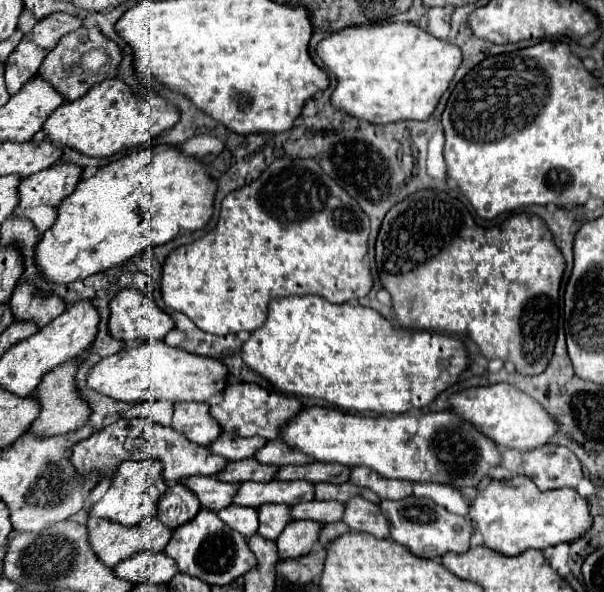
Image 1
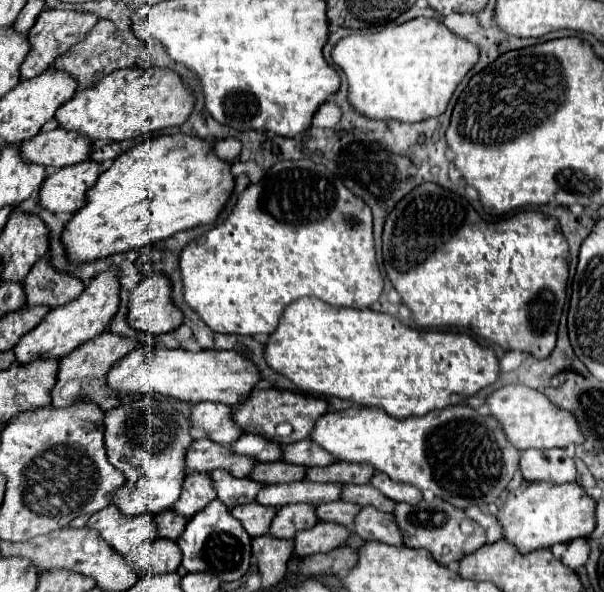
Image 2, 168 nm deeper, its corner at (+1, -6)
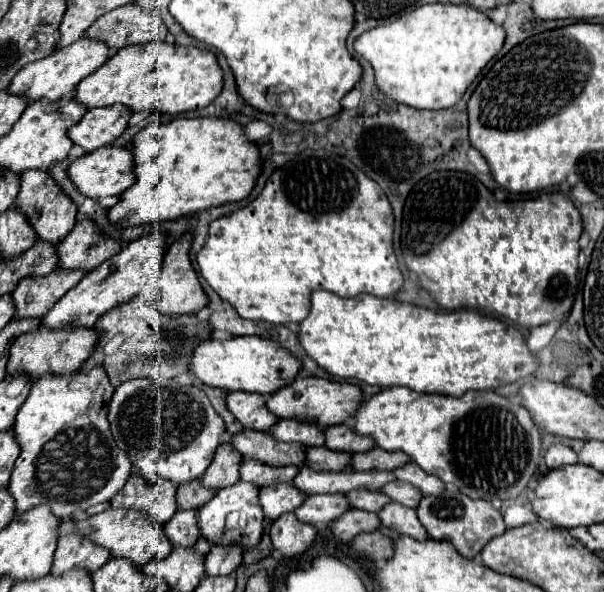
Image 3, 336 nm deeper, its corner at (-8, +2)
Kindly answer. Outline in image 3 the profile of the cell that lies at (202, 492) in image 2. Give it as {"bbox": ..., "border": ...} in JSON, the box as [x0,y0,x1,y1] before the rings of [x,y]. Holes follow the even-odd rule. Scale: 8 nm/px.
{"bbox":[202,445,244,491],"border":[[[218,445],[214,459],[202,477],[202,483],[218,491],[240,481],[240,461],[244,459],[240,457],[240,453],[236,453],[236,449],[232,449],[232,445]]]}

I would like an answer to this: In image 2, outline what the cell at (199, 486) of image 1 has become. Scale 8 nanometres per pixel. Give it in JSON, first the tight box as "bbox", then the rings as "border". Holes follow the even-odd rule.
{"bbox":[211,469,263,509],"border":[[[219,469],[211,473],[211,481],[213,481],[213,487],[215,487],[217,499],[223,501],[229,509],[233,509],[235,505],[247,505],[247,503],[255,501],[257,491],[263,487],[263,485],[249,481],[249,479],[229,477],[227,471],[223,473]]]}

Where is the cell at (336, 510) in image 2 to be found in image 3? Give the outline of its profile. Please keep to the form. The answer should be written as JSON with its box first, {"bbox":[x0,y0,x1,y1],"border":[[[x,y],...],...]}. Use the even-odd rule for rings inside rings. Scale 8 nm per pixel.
{"bbox":[348,491,392,511],"border":[[[350,491],[348,493],[350,505],[356,509],[364,509],[364,511],[380,511],[384,505],[388,505],[392,499],[384,497],[384,493],[376,493],[376,491]]]}

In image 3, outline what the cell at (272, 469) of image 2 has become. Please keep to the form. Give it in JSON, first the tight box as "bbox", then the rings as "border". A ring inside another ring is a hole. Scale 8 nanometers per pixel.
{"bbox":[306,447,352,471],"border":[[[324,447],[306,449],[306,465],[314,471],[344,471],[348,469],[348,461],[352,461],[348,453],[332,453],[332,449]]]}

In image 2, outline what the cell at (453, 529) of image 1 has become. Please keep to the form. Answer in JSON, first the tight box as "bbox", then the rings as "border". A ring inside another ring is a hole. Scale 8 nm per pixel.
{"bbox":[393,499,485,565],"border":[[[433,499],[431,503],[421,501],[417,505],[397,503],[393,515],[403,533],[403,545],[429,551],[439,565],[453,565],[485,543],[485,531],[475,521],[467,519],[461,509],[455,509],[443,499]]]}

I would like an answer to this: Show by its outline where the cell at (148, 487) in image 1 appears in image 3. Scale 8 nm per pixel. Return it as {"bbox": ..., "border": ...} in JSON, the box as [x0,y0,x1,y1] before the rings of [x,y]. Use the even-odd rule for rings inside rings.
{"bbox":[108,379,226,485],"border":[[[132,379],[116,387],[114,397],[108,407],[108,421],[112,435],[122,451],[126,451],[132,461],[134,471],[146,477],[148,483],[158,483],[158,479],[168,479],[176,485],[188,483],[204,475],[210,465],[216,447],[220,445],[220,435],[226,431],[224,419],[214,411],[206,393],[194,385],[178,385],[174,379]]]}

